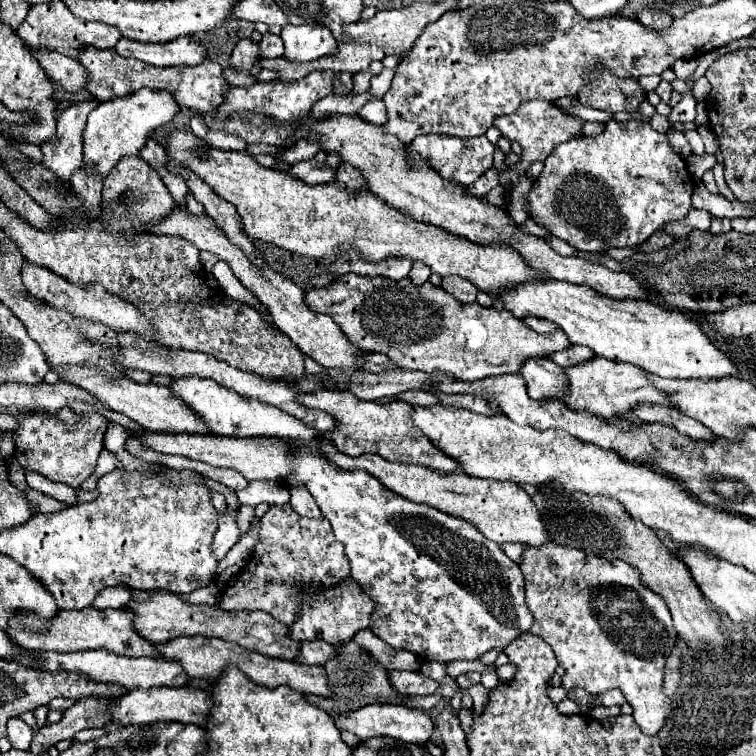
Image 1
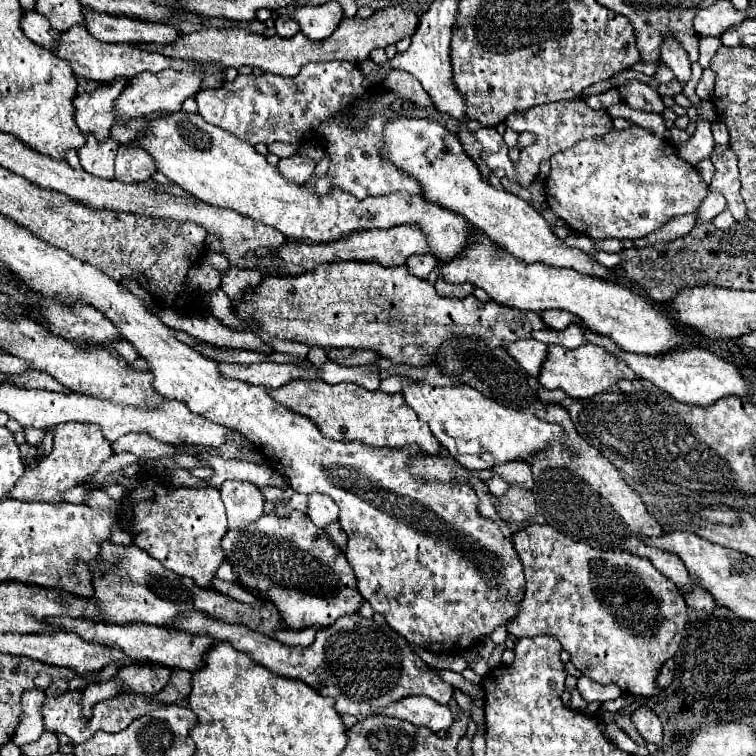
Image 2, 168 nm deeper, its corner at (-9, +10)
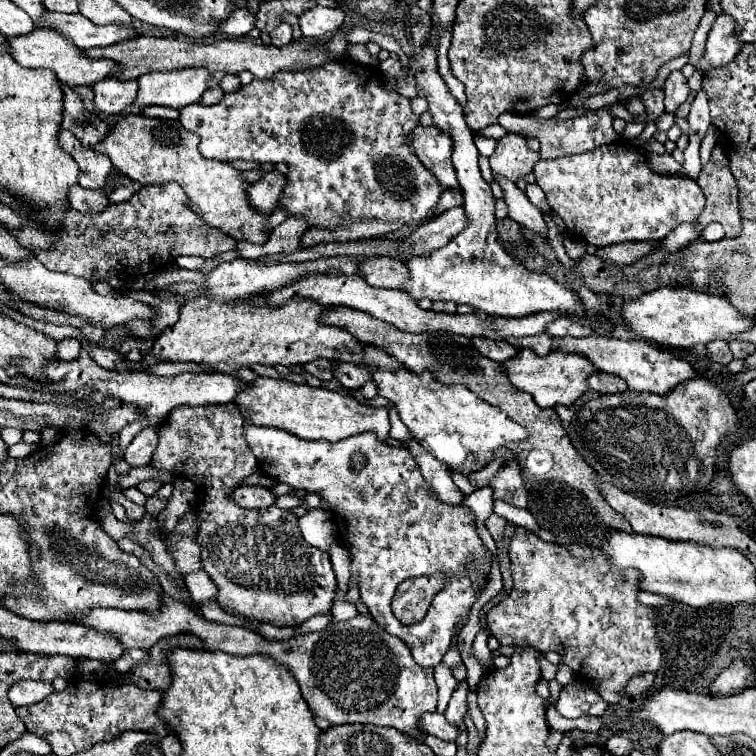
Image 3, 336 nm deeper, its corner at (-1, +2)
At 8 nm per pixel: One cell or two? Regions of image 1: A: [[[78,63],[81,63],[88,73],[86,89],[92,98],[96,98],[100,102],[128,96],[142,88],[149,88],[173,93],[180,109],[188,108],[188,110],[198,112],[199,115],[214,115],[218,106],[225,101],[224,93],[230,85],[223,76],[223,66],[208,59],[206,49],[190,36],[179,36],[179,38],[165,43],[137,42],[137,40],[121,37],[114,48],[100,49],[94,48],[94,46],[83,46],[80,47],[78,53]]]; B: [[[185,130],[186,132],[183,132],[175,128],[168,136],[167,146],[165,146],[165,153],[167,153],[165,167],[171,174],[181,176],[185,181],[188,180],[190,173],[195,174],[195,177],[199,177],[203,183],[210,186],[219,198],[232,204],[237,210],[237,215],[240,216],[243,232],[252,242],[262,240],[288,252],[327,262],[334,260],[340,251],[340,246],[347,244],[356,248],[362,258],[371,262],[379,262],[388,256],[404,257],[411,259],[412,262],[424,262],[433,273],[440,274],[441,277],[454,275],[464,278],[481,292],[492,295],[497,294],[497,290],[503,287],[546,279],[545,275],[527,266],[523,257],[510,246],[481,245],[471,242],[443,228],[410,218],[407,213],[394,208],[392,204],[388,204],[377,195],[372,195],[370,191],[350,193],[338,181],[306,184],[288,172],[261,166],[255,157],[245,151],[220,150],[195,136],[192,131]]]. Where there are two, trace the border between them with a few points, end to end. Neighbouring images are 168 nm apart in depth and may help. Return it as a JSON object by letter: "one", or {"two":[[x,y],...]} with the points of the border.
{"A":{"two":[[114,48],[121,56],[134,57],[157,66],[195,65],[205,57],[207,58]]},"B":"one"}

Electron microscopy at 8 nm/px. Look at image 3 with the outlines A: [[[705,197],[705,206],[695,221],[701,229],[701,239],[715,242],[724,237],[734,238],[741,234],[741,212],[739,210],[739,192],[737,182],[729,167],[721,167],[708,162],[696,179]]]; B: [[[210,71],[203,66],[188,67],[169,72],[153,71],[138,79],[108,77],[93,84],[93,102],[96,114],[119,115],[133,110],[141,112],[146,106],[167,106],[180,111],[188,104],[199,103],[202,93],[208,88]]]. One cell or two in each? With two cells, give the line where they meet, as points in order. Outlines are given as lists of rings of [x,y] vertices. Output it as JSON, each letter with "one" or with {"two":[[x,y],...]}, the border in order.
{"A":{"two":[[701,229],[708,223],[716,221],[722,227],[725,236]]},"B":{"two":[[137,79],[138,89],[136,97],[130,105],[131,109]]}}

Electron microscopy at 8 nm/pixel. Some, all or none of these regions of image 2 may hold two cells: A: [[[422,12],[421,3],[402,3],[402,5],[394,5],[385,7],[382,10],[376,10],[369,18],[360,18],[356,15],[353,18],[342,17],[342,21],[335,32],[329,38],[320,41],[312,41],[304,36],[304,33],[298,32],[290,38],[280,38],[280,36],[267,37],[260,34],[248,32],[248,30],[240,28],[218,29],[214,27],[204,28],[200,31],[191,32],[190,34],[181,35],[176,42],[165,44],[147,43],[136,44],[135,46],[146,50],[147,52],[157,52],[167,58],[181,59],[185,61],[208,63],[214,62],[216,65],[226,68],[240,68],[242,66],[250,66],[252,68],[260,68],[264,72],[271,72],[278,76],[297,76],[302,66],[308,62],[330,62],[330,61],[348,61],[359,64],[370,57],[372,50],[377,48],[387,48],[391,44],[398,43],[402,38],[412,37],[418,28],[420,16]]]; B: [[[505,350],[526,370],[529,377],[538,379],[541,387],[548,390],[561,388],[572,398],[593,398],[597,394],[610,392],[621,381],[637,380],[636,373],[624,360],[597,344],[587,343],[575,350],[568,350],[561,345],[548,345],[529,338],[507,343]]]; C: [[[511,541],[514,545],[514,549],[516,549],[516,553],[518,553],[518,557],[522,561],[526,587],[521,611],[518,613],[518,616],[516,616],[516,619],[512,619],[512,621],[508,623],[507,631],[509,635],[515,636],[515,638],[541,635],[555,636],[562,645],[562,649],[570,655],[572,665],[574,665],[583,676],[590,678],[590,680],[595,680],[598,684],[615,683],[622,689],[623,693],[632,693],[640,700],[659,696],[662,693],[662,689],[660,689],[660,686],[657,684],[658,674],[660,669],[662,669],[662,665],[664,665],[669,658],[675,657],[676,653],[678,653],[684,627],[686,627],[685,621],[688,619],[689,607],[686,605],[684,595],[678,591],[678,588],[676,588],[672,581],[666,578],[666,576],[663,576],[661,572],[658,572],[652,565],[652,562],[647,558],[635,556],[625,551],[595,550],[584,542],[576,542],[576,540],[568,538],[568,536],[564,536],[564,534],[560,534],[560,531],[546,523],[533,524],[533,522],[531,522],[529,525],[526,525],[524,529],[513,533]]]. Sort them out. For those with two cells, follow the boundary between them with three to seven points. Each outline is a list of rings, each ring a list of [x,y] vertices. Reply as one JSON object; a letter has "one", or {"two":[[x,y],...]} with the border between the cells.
{"A":"one","B":{"two":[[549,345],[547,358],[543,362],[538,379]]},"C":"one"}

